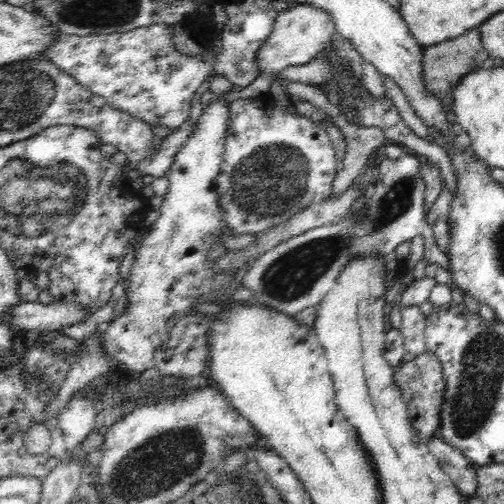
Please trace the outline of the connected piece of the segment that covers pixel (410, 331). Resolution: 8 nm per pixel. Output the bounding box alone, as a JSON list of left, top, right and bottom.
[401,306,426,358]

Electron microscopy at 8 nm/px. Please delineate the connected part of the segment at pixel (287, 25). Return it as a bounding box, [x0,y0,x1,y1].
[253,4,335,75]

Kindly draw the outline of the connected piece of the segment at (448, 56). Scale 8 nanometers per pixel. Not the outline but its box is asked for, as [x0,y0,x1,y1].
[421,28,488,100]

